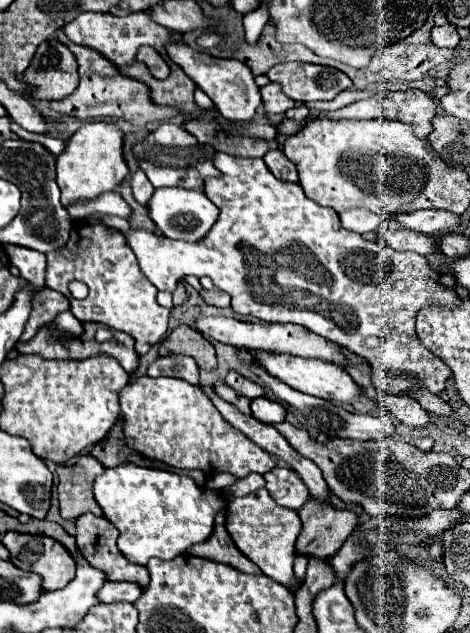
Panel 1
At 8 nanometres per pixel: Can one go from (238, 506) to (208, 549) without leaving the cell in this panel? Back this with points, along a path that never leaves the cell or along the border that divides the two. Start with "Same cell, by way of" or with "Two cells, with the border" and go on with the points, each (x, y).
Two cells, with the border (226, 508), (226, 528), (231, 539), (233, 539), (233, 543), (235, 543), (237, 549), (245, 557), (248, 557), (259, 567), (261, 574)

